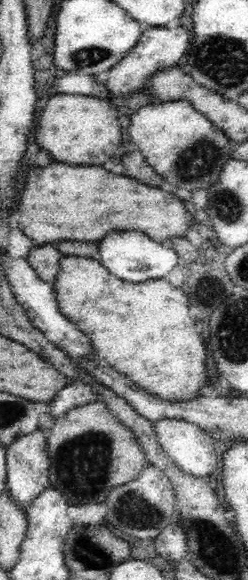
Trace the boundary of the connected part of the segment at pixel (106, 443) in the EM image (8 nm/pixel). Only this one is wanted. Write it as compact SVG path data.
M96 401L90 404L71 408L56 418L56 423L47 441L50 457L49 484L62 493L67 500L72 496L84 502L104 502L106 496L117 486L136 480L142 469L149 464L145 459L145 450L139 443L136 434L129 430L114 414L105 402Z

